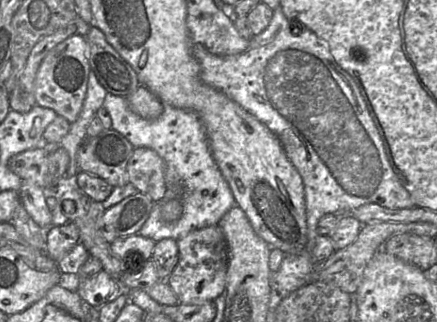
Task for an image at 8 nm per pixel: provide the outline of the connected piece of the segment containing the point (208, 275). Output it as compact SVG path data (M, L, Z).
M218 225L189 232L177 242L178 261L166 280L180 304L197 304L214 301L225 290L228 268L228 245Z

